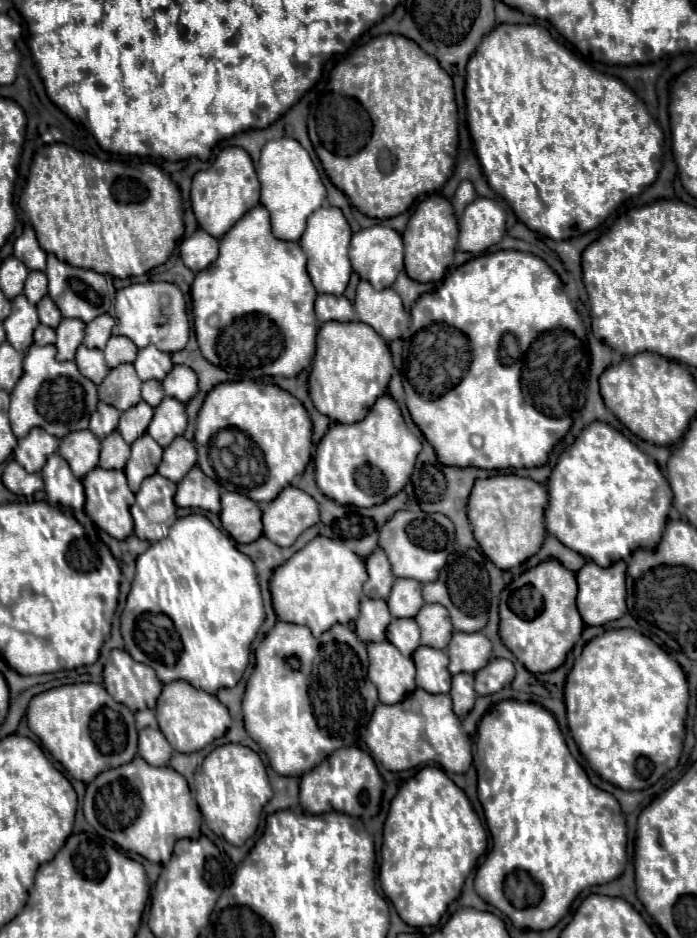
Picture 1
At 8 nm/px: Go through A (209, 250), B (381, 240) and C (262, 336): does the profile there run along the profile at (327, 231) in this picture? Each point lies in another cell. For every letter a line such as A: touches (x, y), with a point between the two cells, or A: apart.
A: apart
B: touches (348, 253)
C: touches (306, 267)

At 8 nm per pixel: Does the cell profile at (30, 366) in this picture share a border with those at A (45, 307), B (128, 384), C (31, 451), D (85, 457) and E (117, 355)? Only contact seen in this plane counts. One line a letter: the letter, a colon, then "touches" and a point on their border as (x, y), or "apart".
A: apart
B: touches (98, 392)
C: touches (39, 427)
D: touches (73, 431)
E: apart

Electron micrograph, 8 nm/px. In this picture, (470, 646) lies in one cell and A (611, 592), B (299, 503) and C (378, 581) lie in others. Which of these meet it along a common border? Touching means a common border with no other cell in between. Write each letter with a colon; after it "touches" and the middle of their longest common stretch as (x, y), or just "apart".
A: apart
B: apart
C: apart

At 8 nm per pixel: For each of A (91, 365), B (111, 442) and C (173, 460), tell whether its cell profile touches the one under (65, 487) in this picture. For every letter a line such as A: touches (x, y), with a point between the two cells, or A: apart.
A: apart
B: apart
C: apart

